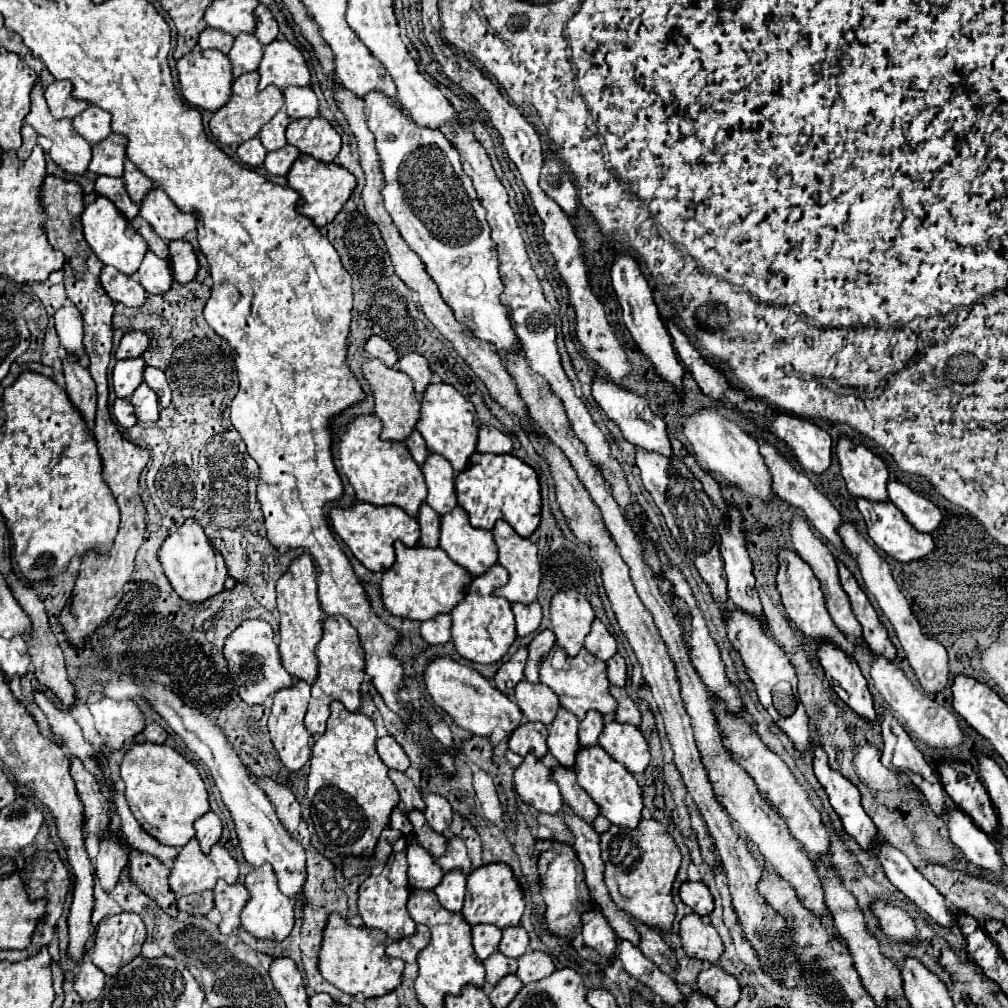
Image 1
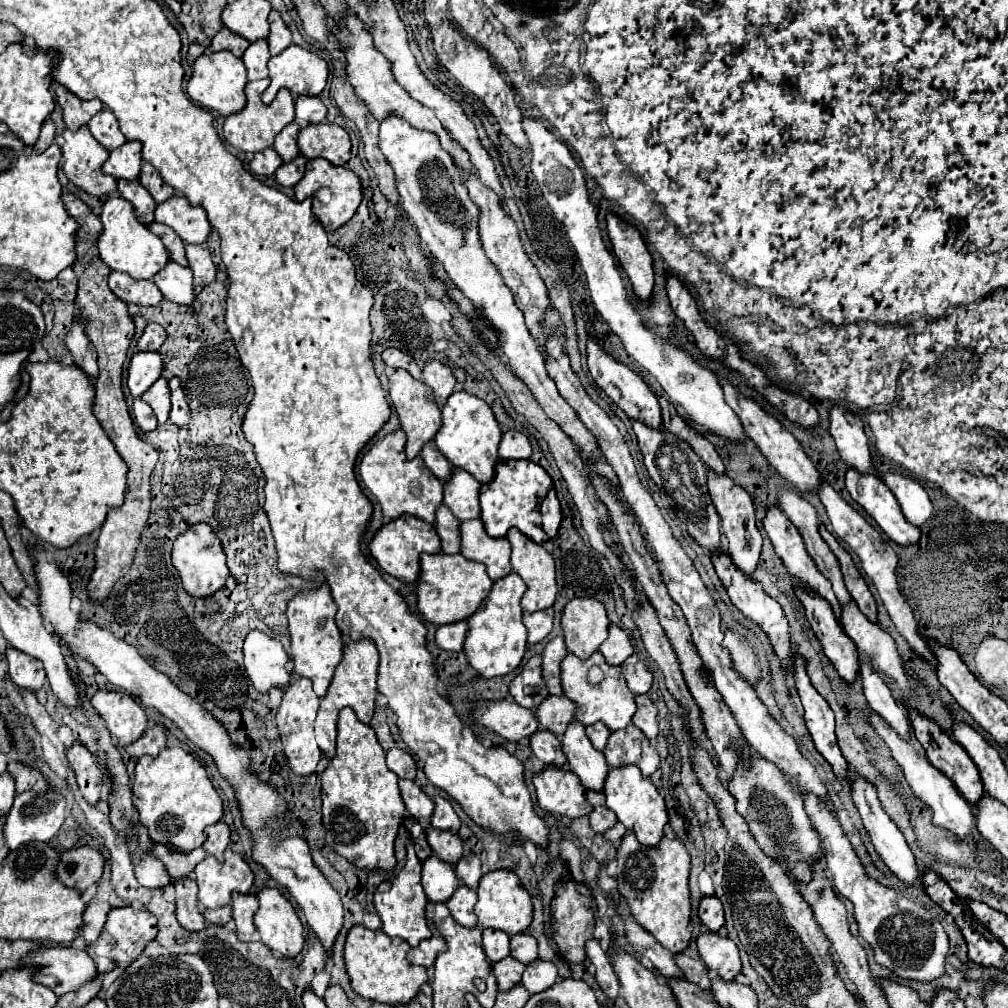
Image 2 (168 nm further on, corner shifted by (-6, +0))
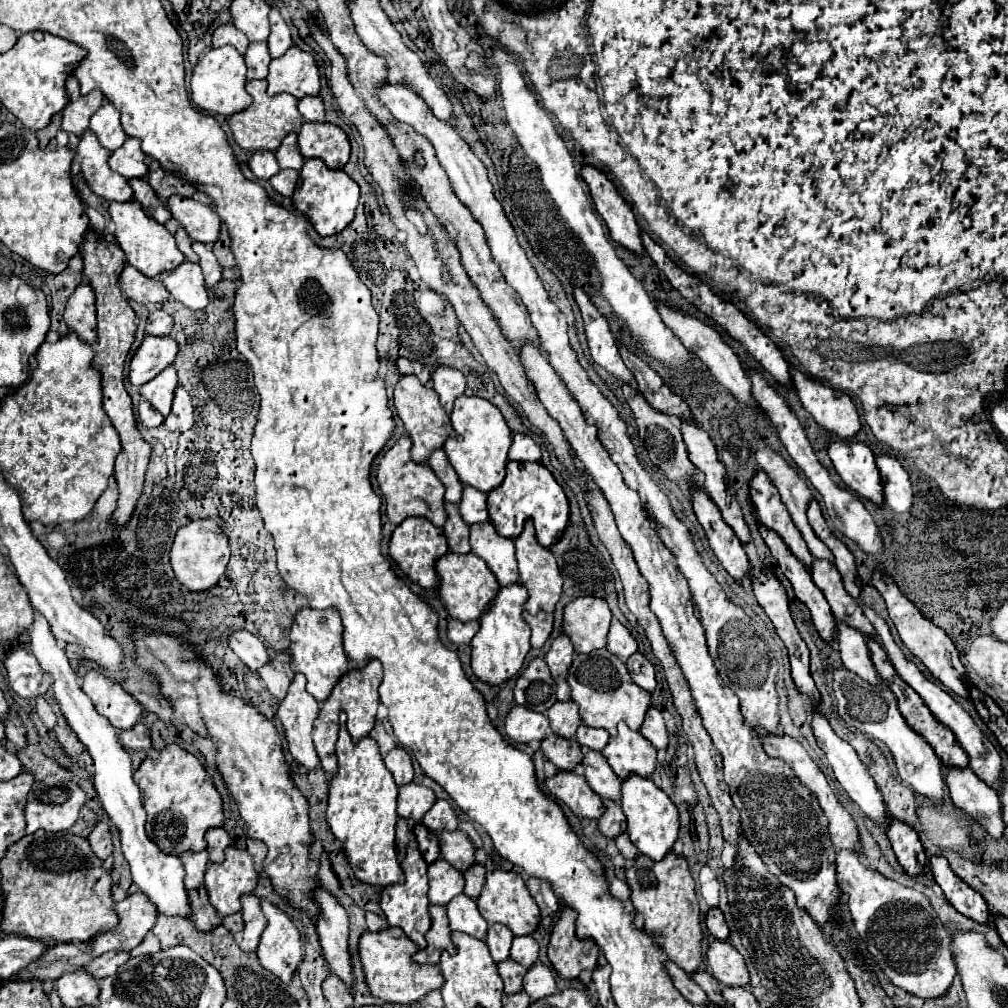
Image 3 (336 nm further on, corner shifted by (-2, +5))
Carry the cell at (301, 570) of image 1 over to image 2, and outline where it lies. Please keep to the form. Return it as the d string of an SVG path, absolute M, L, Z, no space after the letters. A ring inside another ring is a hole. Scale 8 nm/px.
M325 584L321 588L305 590L305 592L297 594L287 606L289 638L291 638L295 672L313 682L313 690L319 698L323 698L327 694L329 682L333 678L333 670L341 662L341 656L343 656L343 636L335 624L335 614L337 614L337 606ZM321 618L327 620L325 628L319 628Z

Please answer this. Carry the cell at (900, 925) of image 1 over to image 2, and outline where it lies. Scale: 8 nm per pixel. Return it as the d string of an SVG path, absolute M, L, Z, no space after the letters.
M811 794L805 796L805 810L821 836L821 846L825 852L827 868L833 876L833 886L839 894L853 902L859 936L873 948L875 962L905 980L933 982L935 978L943 976L945 958L949 952L949 938L943 930L941 920L923 904L913 902L903 894L895 892L893 888L887 888L877 880L869 878L851 842L841 830L839 820L829 810L825 810L823 804L819 804L819 798L813 798Z

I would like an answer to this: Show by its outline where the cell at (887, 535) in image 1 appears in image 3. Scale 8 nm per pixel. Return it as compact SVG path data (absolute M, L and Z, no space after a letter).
M835 441L829 445L829 457L835 471L853 493L883 507L883 481L867 445L857 441Z

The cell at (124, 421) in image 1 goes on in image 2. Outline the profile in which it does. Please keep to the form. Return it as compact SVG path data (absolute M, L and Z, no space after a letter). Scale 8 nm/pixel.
M135 398L135 402L133 402L133 416L135 416L135 424L143 432L151 432L157 428L157 418L155 418L153 410L141 398Z

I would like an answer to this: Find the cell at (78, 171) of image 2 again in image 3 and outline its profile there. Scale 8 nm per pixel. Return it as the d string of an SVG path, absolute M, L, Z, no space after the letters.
M89 129L81 135L81 141L75 149L73 163L79 165L79 171L83 179L87 181L89 189L107 199L107 201L129 201L131 199L131 187L125 177L111 171L107 165L107 157L111 155L109 149L101 147L95 133Z

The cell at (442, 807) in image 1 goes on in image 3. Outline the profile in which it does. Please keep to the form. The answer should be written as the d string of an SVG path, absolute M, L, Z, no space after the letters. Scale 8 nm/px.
M437 799L435 805L425 813L423 825L429 827L435 833L441 831L441 829L455 831L457 829L457 815L455 815L453 807L445 799Z

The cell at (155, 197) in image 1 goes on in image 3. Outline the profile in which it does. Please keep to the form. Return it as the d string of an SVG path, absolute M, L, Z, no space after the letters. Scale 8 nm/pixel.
M181 195L169 197L165 201L165 207L169 209L171 217L183 225L183 229L193 241L201 241L201 243L217 241L221 221L211 207Z

